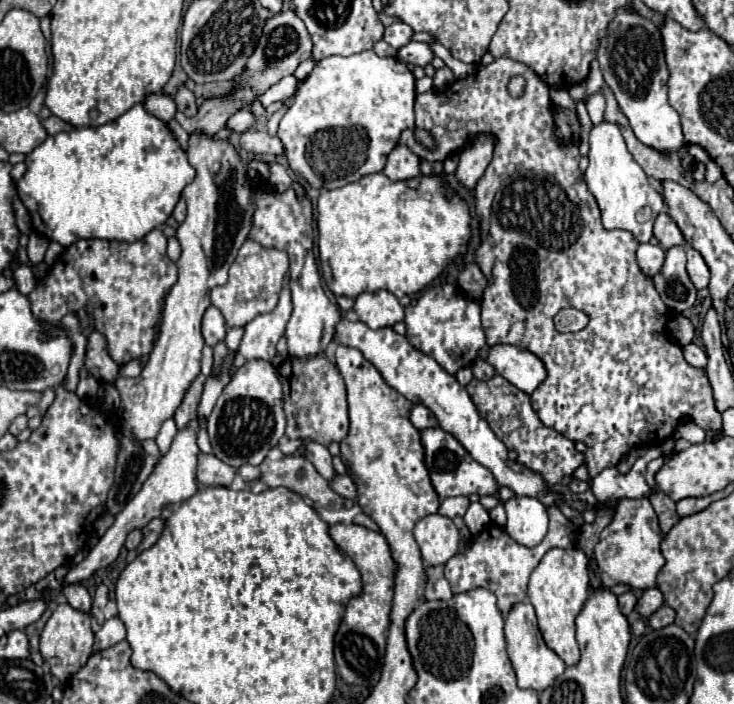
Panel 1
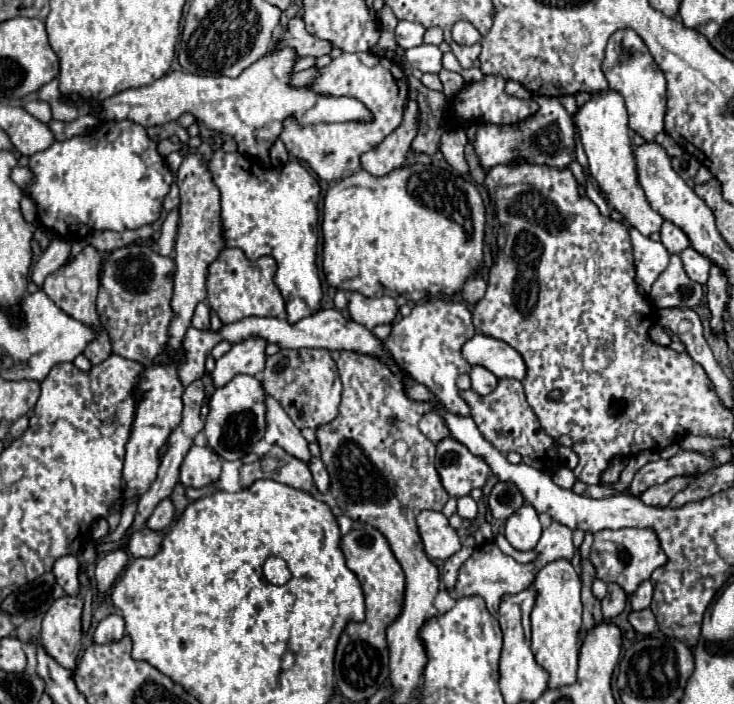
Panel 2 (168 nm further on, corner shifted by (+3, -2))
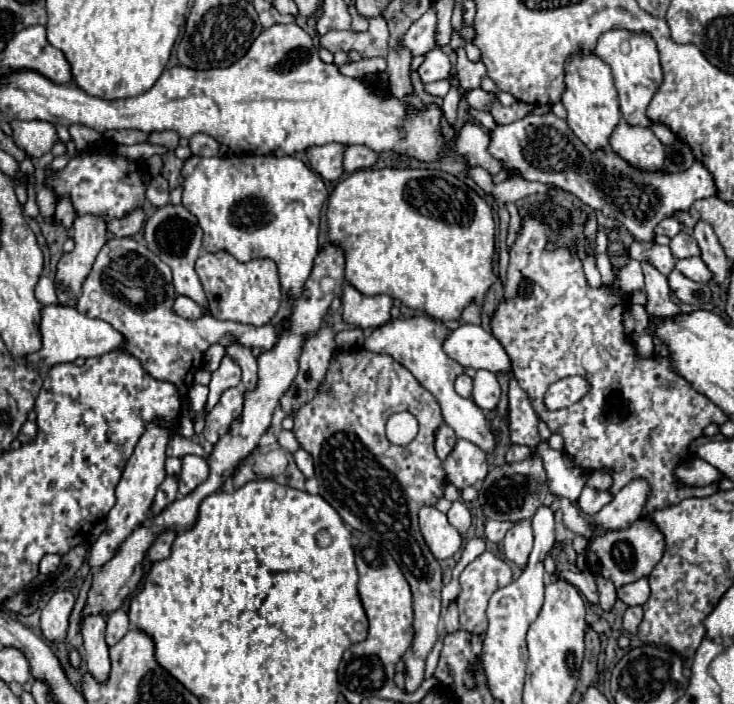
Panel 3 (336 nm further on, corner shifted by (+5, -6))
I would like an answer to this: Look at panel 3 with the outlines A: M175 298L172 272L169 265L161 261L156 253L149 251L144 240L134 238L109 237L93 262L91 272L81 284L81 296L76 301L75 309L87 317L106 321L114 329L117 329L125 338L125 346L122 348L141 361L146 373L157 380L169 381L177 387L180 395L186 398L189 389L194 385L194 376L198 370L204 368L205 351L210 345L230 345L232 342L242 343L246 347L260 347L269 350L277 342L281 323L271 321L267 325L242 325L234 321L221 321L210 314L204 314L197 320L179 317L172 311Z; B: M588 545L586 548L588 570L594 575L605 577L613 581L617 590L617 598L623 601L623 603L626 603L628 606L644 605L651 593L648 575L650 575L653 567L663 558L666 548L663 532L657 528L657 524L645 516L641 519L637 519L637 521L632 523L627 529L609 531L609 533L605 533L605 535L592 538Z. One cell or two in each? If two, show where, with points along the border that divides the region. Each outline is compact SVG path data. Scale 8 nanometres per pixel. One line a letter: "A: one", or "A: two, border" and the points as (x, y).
A: one
B: two, border (647, 577), (641, 576), (616, 588)

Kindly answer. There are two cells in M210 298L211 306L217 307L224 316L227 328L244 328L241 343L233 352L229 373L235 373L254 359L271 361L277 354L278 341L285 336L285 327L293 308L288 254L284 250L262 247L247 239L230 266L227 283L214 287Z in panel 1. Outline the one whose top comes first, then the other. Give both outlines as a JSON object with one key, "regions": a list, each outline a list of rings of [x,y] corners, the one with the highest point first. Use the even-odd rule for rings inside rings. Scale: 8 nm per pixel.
{"regions":[[[[247,239],[230,266],[227,283],[212,289],[211,306],[220,310],[227,328],[243,328],[257,315],[270,313],[276,308],[287,276],[289,276],[289,257],[284,250],[262,247]]],[[[289,276],[286,277],[276,308],[270,313],[257,315],[244,328],[241,343],[233,352],[229,373],[233,374],[242,365],[254,359],[271,361],[277,354],[277,343],[285,336],[285,327],[292,312]]]]}

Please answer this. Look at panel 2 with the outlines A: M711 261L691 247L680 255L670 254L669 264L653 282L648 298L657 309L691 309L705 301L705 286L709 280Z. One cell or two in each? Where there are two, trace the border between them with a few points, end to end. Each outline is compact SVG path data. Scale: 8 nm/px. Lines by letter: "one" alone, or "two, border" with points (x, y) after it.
A: two, border (680, 255), (684, 272), (692, 280), (704, 287)

